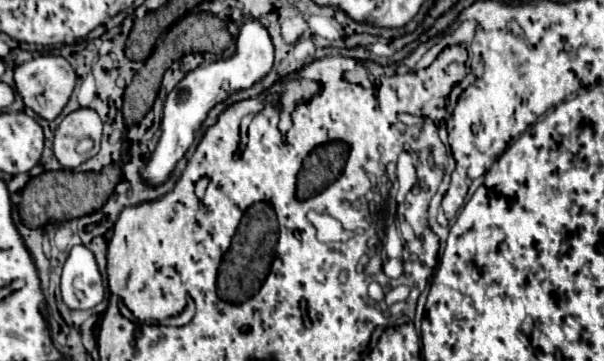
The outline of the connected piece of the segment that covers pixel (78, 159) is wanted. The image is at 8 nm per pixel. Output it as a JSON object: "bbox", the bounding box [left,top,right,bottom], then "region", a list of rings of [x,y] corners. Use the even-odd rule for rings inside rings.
{"bbox":[54,109,102,169],"region":[[[78,109],[66,115],[54,135],[54,155],[64,169],[76,169],[90,157],[94,157],[100,149],[102,137],[102,121],[92,109]],[[90,137],[94,141],[94,149],[90,153],[78,155],[76,145],[80,139]]]}

